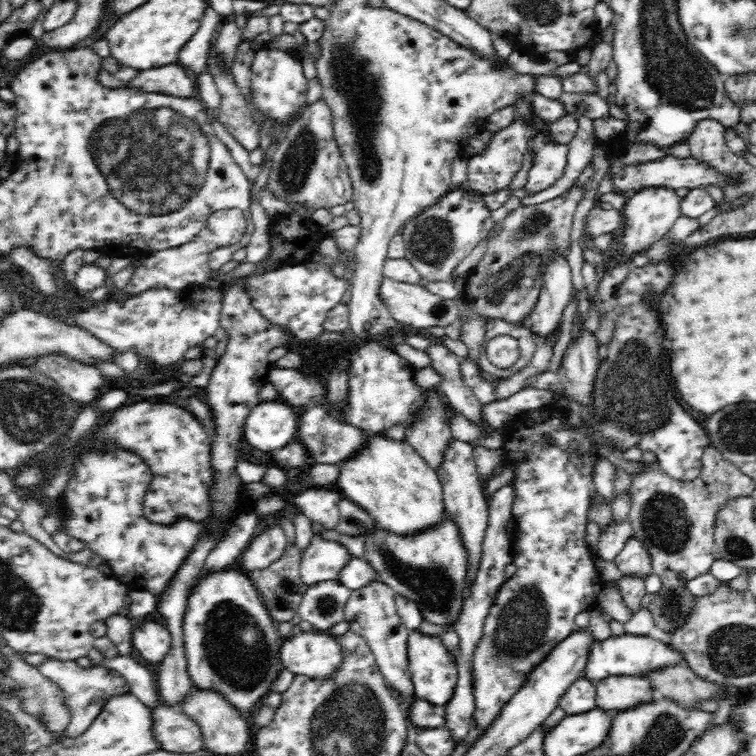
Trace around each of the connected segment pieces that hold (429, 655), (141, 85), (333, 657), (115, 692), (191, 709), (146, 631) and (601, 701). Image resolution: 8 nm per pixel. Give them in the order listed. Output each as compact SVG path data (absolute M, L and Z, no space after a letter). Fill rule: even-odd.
M410 631L408 640L408 670L414 683L417 698L425 700L434 706L446 706L454 698L454 688L458 684L458 665L456 656L443 646L439 637L424 636Z
M179 63L168 64L166 67L152 68L139 73L122 84L121 88L133 88L146 93L160 93L177 97L196 97L195 80L184 72Z
M300 632L283 638L279 659L285 670L295 675L326 679L341 663L341 654L336 638L326 632Z
M51 658L50 661L46 661L38 666L38 669L40 669L46 677L56 682L56 685L62 689L62 693L66 695L68 707L70 707L70 711L72 711L72 720L66 730L61 734L61 738L63 739L58 744L44 746L44 750L48 750L50 747L51 749L57 750L60 747L70 745L72 740L76 740L78 736L82 736L88 728L91 728L94 720L98 718L98 714L102 712L104 704L106 704L110 698L114 698L114 696L124 696L124 694L133 694L124 675L102 664L91 665L84 668L80 667L75 661L62 661ZM66 738L70 740L68 744L66 744Z
M192 687L177 704L178 710L196 720L204 733L204 748L222 755L237 755L246 751L250 742L248 719L246 714L234 704L224 693L212 689Z
M145 621L132 634L132 647L139 652L139 658L146 662L162 662L170 650L170 633L158 621Z
M612 675L594 685L597 708L611 713L656 700L653 688L643 676Z

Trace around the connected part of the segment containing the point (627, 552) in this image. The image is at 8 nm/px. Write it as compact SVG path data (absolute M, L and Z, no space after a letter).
M634 536L626 540L614 562L624 575L644 575L653 580L651 556L643 542Z

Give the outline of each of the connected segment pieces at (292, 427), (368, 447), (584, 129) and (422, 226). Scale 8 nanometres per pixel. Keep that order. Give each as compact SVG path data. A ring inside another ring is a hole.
M262 402L252 408L244 424L244 440L256 450L270 452L294 442L298 432L298 410L284 402Z
M366 432L365 443L348 458L337 462L338 491L352 503L366 509L378 525L398 534L410 534L436 524L444 514L444 498L435 469L405 439L385 436L384 432Z
M572 113L576 119L577 131L574 138L567 144L569 148L568 164L564 176L554 186L546 188L533 195L528 195L522 199L524 206L538 206L543 202L552 200L561 195L572 183L578 179L586 164L592 162L593 158L593 138L594 123L588 116L580 113Z
M467 188L449 191L434 206L424 209L401 227L405 258L414 265L425 282L451 280L455 268L486 239L494 220L482 197Z

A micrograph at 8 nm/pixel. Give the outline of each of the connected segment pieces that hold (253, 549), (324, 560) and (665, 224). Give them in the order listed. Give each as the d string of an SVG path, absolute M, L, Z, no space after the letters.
M274 525L266 528L254 536L242 553L240 560L242 571L247 573L270 566L280 558L287 544L286 534L281 527Z
M314 533L309 545L303 550L300 562L302 581L309 585L326 580L339 581L340 570L351 557L354 556L342 543L323 540L318 533Z
M668 186L642 187L628 195L627 203L622 209L624 214L622 244L624 255L620 255L620 262L630 262L633 256L641 254L648 246L652 246L658 240L662 240L668 234L669 228L677 218L682 216L680 210L680 197L676 189Z

